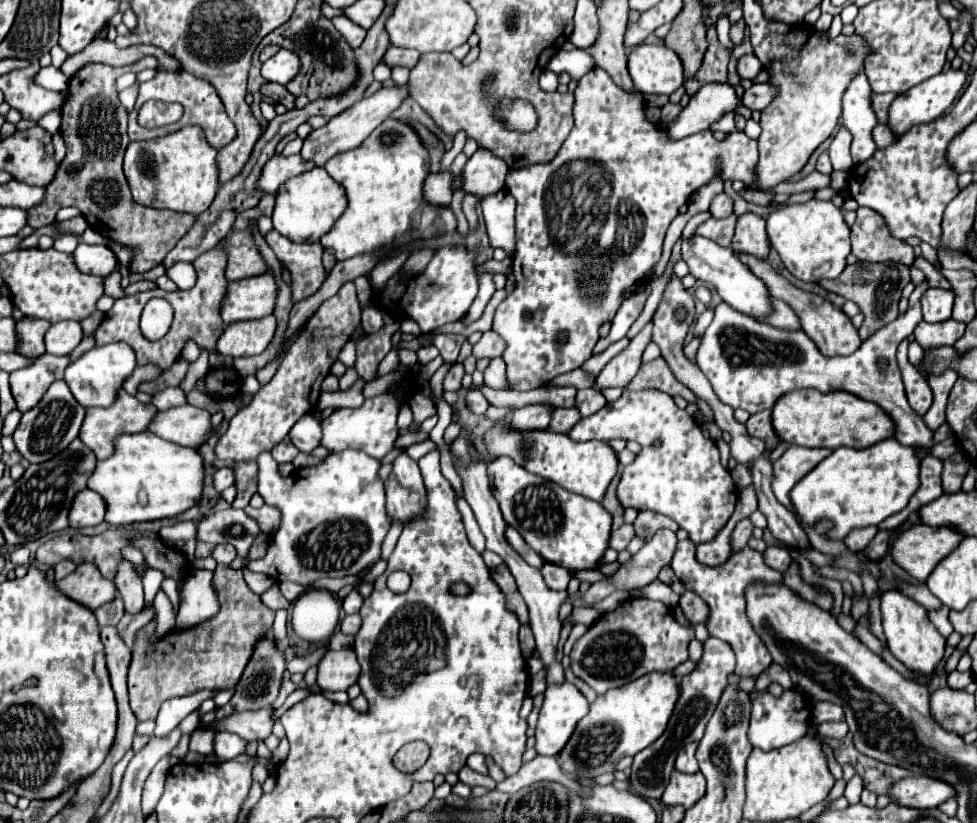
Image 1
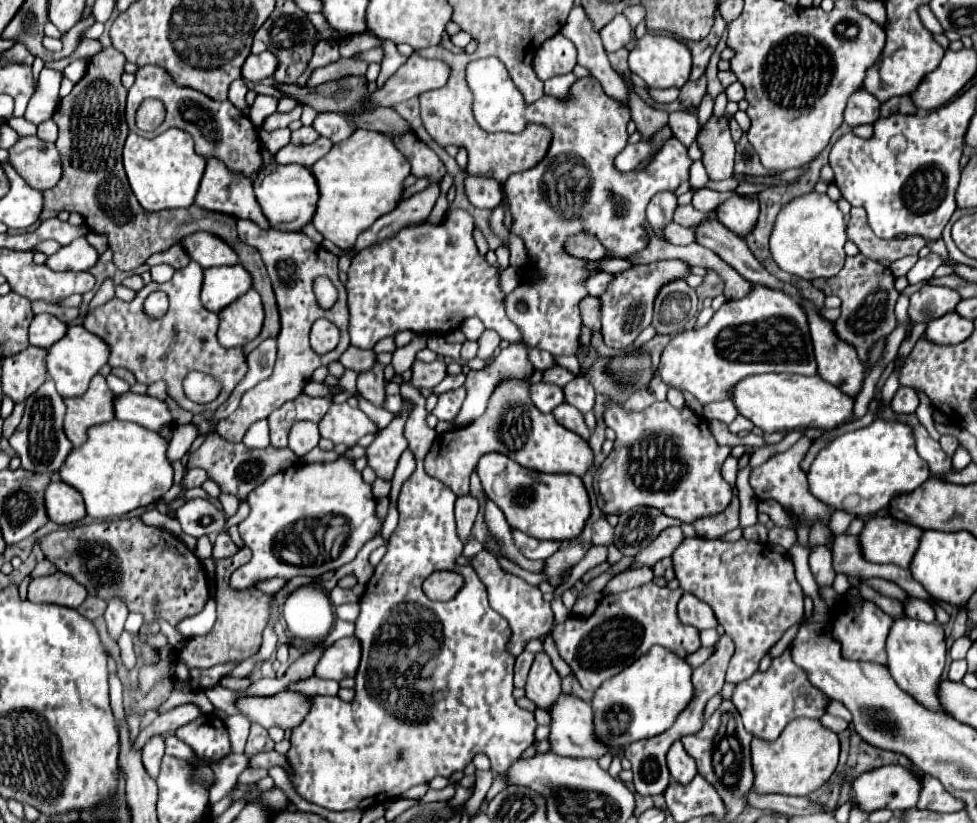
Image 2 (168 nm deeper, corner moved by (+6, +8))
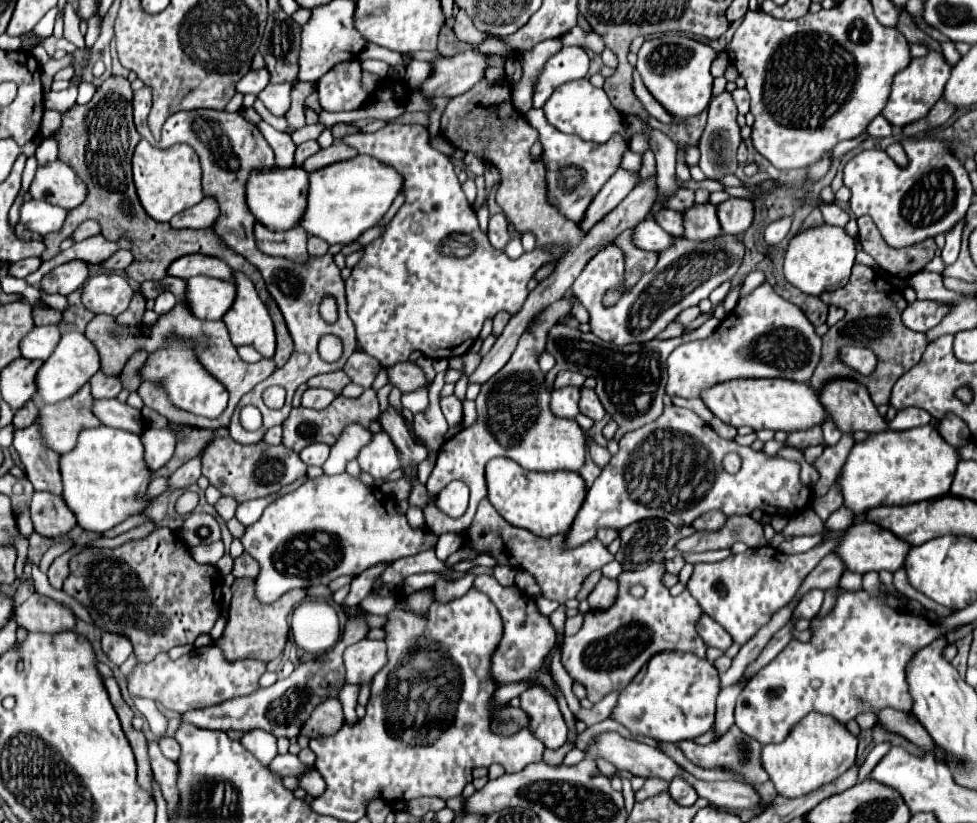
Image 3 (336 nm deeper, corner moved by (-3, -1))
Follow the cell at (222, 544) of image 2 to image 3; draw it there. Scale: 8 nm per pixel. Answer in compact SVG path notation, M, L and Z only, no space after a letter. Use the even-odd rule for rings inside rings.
M243 553L241 557L237 557L235 559L235 567L233 567L233 575L239 579L243 579L243 577L249 577L249 579L257 579L257 575L259 575L259 563L253 559L253 557L249 557L247 553Z

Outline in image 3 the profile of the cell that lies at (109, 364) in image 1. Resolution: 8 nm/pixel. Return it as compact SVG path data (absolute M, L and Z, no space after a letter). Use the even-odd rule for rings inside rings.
M67 331L61 335L57 349L37 371L37 399L43 403L59 403L71 397L83 383L91 379L93 373L99 371L99 353L95 345L79 331Z

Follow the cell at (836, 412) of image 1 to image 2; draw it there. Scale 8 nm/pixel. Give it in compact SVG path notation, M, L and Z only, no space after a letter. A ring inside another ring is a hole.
M758 374L758 376L748 376L742 380L732 394L732 402L736 404L738 412L752 420L758 428L764 432L790 432L790 430L808 430L808 428L818 428L818 430L832 430L840 424L846 424L854 416L854 398L848 398L842 390L836 390L830 382L824 382L820 376L796 376L796 374Z

